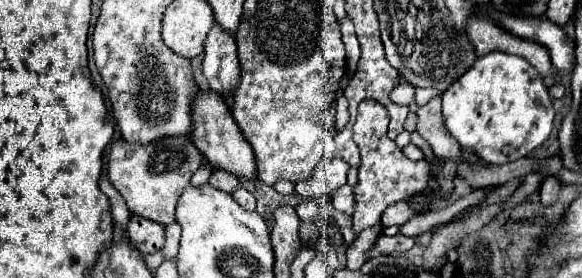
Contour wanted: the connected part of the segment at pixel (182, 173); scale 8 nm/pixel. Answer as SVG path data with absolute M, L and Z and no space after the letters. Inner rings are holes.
M160 137L150 145L120 139L112 143L108 155L108 177L126 199L132 213L148 217L160 225L170 225L176 221L176 203L184 187L190 185L194 171L202 165L202 159L204 155L190 137Z

